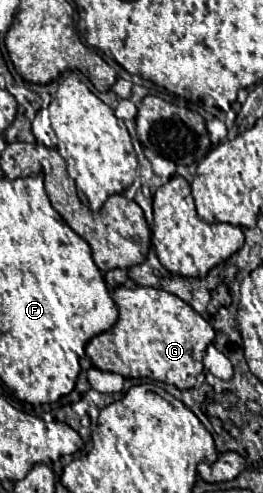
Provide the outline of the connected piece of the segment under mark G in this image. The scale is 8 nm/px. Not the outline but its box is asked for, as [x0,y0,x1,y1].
[85,286,215,390]

